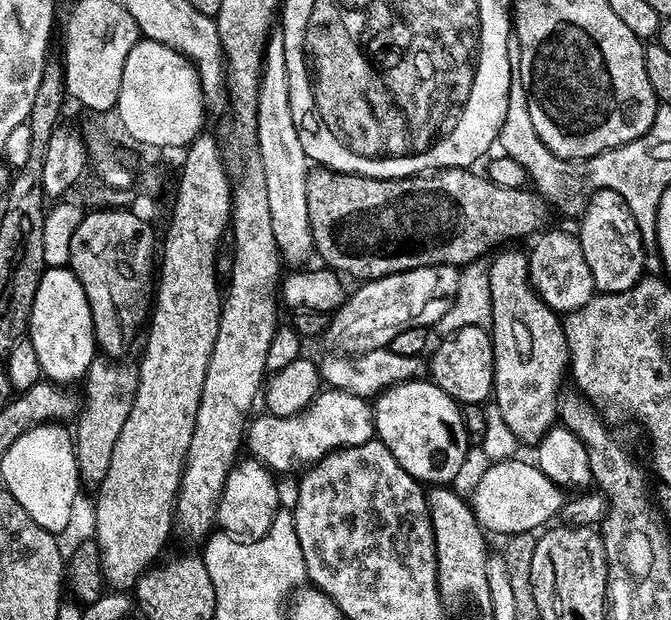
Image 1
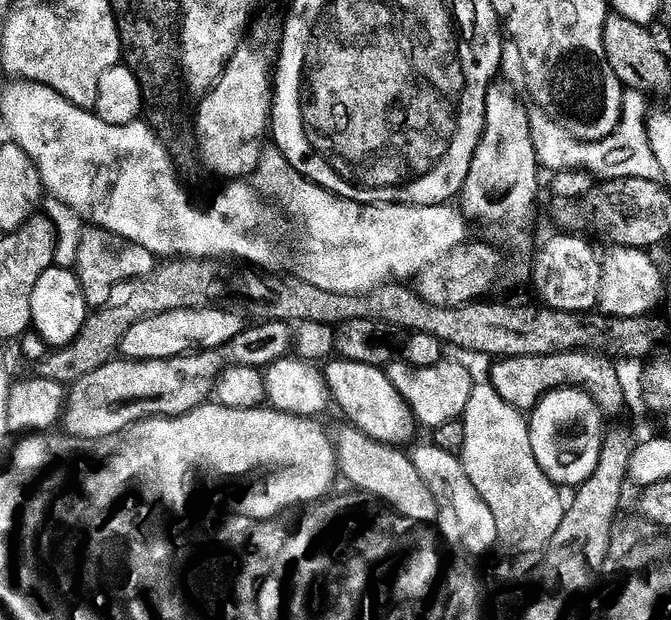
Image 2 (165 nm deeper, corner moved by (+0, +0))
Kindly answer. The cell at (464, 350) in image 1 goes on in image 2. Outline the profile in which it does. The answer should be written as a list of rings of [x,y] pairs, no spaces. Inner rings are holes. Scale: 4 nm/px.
[[[394,360],[387,365],[386,371],[421,427],[436,428],[453,418],[459,419],[474,388],[471,369],[466,364],[464,366],[450,360],[440,361],[438,366],[424,368],[412,367],[403,360]]]

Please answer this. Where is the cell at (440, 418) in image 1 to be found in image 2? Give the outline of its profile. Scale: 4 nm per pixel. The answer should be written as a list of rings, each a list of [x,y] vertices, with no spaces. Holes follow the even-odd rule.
[[[332,358],[323,365],[322,371],[335,407],[340,407],[348,419],[345,421],[351,427],[362,430],[362,434],[383,444],[404,446],[418,431],[417,420],[383,367]]]

